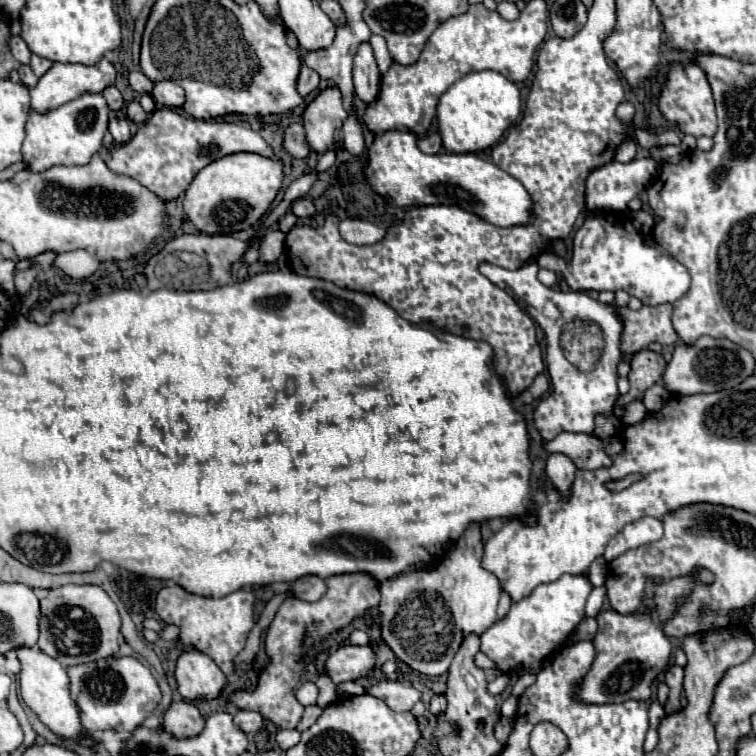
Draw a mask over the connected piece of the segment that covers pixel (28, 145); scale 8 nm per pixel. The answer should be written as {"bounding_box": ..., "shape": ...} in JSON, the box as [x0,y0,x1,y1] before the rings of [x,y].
{"bounding_box":[22,94,108,172],"shape":[[[82,94],[80,98],[48,114],[38,114],[30,110],[26,122],[26,138],[22,142],[22,160],[26,164],[26,170],[44,172],[56,164],[88,164],[92,154],[96,154],[102,148],[102,138],[108,130],[108,112],[108,104],[100,94]]]}

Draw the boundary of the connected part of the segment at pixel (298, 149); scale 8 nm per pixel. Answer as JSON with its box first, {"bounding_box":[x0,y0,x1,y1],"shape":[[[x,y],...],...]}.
{"bounding_box":[282,122,310,158],"shape":[[[294,122],[290,126],[284,128],[284,138],[282,138],[282,146],[294,156],[294,158],[306,158],[310,154],[306,140],[304,140],[304,128],[302,124]]]}

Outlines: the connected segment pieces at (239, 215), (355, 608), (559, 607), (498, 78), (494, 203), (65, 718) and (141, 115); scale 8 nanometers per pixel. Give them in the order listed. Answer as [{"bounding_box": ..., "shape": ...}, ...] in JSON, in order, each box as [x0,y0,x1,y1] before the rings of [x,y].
[{"bounding_box":[184,154,282,234],"shape":[[[230,154],[214,160],[198,172],[184,192],[184,212],[188,220],[206,234],[234,234],[248,230],[270,208],[282,186],[282,164],[276,158],[258,154]]]},{"bounding_box":[230,574,380,728],"shape":[[[340,574],[328,578],[328,590],[318,602],[302,602],[298,598],[286,598],[280,606],[276,618],[272,620],[268,628],[266,638],[266,650],[272,658],[268,668],[260,674],[258,686],[254,692],[234,692],[230,700],[242,708],[242,710],[254,710],[260,712],[266,720],[272,720],[278,728],[296,728],[296,724],[302,718],[304,706],[294,698],[292,688],[298,684],[304,666],[302,656],[322,638],[330,636],[336,630],[342,630],[344,626],[352,624],[356,618],[364,616],[370,608],[378,606],[380,602],[380,590],[378,582],[368,574]]]},{"bounding_box":[480,574,592,672],"shape":[[[564,574],[560,576],[558,580],[554,582],[548,582],[548,584],[540,584],[530,596],[526,596],[524,600],[520,602],[514,602],[510,606],[510,612],[506,614],[504,620],[498,620],[494,626],[490,626],[484,634],[482,634],[482,646],[480,650],[490,656],[498,668],[502,672],[510,672],[514,670],[518,664],[524,666],[524,670],[540,670],[542,664],[546,660],[550,660],[548,656],[556,654],[570,638],[570,634],[576,630],[576,626],[580,624],[580,620],[584,618],[584,604],[586,604],[586,598],[592,590],[592,584],[588,582],[586,576],[572,576],[572,574]]]},{"bounding_box":[436,72,520,152],"shape":[[[470,72],[454,82],[442,96],[436,108],[438,134],[446,152],[480,152],[494,146],[506,128],[520,116],[520,92],[514,82],[498,72]]]},{"bounding_box":[366,132,534,226],"shape":[[[382,132],[376,136],[368,150],[366,176],[372,188],[386,200],[398,206],[424,206],[424,204],[448,204],[466,212],[474,212],[478,218],[498,226],[526,226],[534,222],[532,196],[510,174],[500,170],[494,162],[476,154],[424,154],[416,146],[412,132]]]},{"bounding_box":[18,646,96,746],"shape":[[[26,646],[18,648],[18,658],[22,662],[22,672],[20,672],[22,698],[28,704],[28,708],[40,718],[40,722],[62,740],[74,740],[82,746],[94,746],[96,740],[82,728],[78,708],[70,696],[70,678],[66,674],[66,668],[60,666],[60,662],[56,662],[54,658],[40,652],[38,648],[26,648]]]},{"bounding_box":[126,100,148,124],"shape":[[[132,100],[132,102],[126,106],[126,112],[128,112],[128,118],[130,118],[132,122],[136,122],[136,124],[144,124],[146,118],[148,118],[148,114],[144,112],[144,108],[142,108],[136,100]]]}]

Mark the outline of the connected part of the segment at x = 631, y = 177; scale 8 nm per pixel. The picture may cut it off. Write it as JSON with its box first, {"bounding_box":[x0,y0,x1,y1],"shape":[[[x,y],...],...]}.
{"bounding_box":[586,158,658,212],"shape":[[[640,158],[632,160],[628,164],[612,160],[610,164],[604,164],[602,168],[594,168],[590,176],[586,178],[586,208],[590,212],[624,212],[628,208],[628,202],[636,198],[654,178],[658,164],[654,158]]]}

